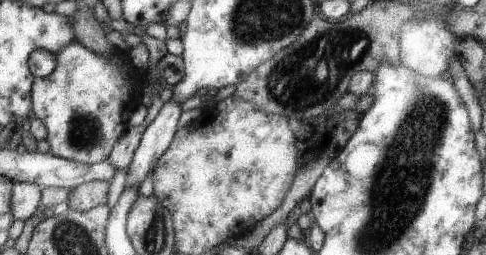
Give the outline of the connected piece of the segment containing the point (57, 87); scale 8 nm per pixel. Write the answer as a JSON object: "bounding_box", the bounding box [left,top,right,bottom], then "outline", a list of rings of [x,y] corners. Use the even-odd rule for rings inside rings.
{"bounding_box":[32,41,148,165],"outline":[[[77,41],[55,55],[56,67],[45,77],[35,77],[32,88],[32,103],[35,117],[38,117],[47,128],[50,153],[85,165],[106,160],[120,135],[129,127],[128,120],[134,110],[141,105],[145,78],[148,71],[134,68],[126,55],[119,50],[116,54],[99,55]]]}

